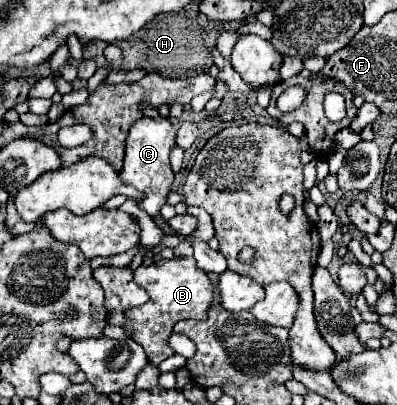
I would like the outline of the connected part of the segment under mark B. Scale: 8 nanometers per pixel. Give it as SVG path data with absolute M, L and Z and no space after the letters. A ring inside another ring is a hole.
M181 257L181 259L171 259L171 261L161 259L157 263L151 263L149 267L141 265L135 271L135 281L147 291L149 301L125 313L127 321L123 329L131 339L135 339L143 347L147 353L147 359L153 365L159 365L163 359L173 355L173 349L169 347L167 339L171 337L173 325L177 321L207 319L207 309L211 307L211 301L213 301L213 287L207 273L195 265L193 257Z

